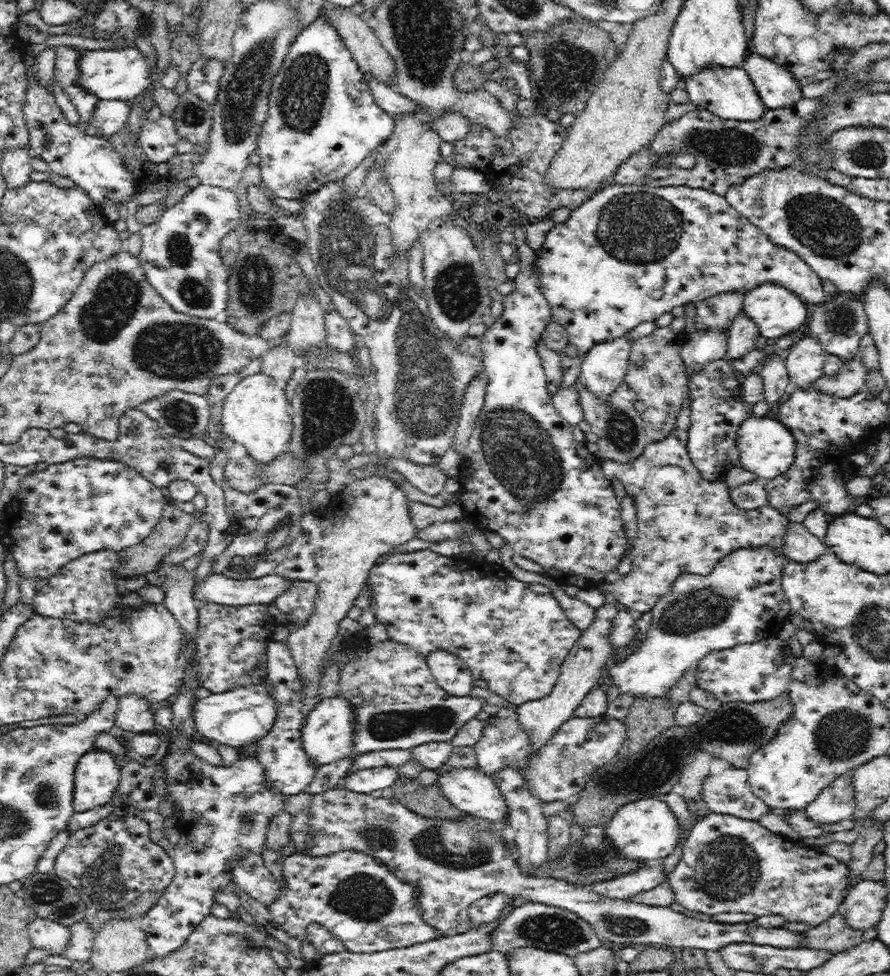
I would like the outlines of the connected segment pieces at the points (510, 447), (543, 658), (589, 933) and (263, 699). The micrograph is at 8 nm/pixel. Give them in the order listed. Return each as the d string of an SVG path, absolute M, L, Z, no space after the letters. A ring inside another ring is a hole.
M517 223L514 229L514 237L518 253L520 256L520 272L518 276L512 279L515 289L503 296L503 306L505 307L503 315L494 323L493 326L486 329L484 333L483 351L483 370L488 375L488 384L484 406L480 416L477 418L476 426L470 433L470 438L466 440L466 446L462 450L463 459L460 465L458 478L460 490L458 492L458 501L462 503L464 518L473 523L476 528L486 531L492 537L500 535L504 542L509 544L515 556L524 557L543 566L543 573L550 578L558 581L561 585L576 585L580 589L594 589L598 587L606 578L606 574L614 571L618 563L629 552L634 537L629 534L628 526L620 519L620 500L616 498L614 489L612 489L611 479L600 467L601 459L594 453L587 450L586 445L578 445L574 441L574 436L570 430L570 423L564 422L563 418L556 413L552 406L551 394L546 390L547 378L540 362L540 357L534 349L534 340L541 338L541 332L551 321L550 308L543 300L542 294L538 293L538 274L534 272L534 261L536 253L526 244L526 224Z
M428 548L396 553L371 568L369 582L371 610L387 628L389 638L405 642L424 657L437 649L456 654L470 668L474 680L486 681L488 690L517 705L552 694L561 665L580 636L580 629L570 623L552 593L531 591L527 583L483 559L448 557Z
M525 901L516 907L495 930L494 950L506 952L515 947L530 946L567 954L574 958L578 953L594 950L604 942L593 926L575 912L544 902Z
M265 684L254 686L252 689L238 688L222 694L209 694L202 700L191 703L191 719L194 722L195 733L212 740L239 749L250 745L258 738L266 737L272 727L276 707L268 695Z

